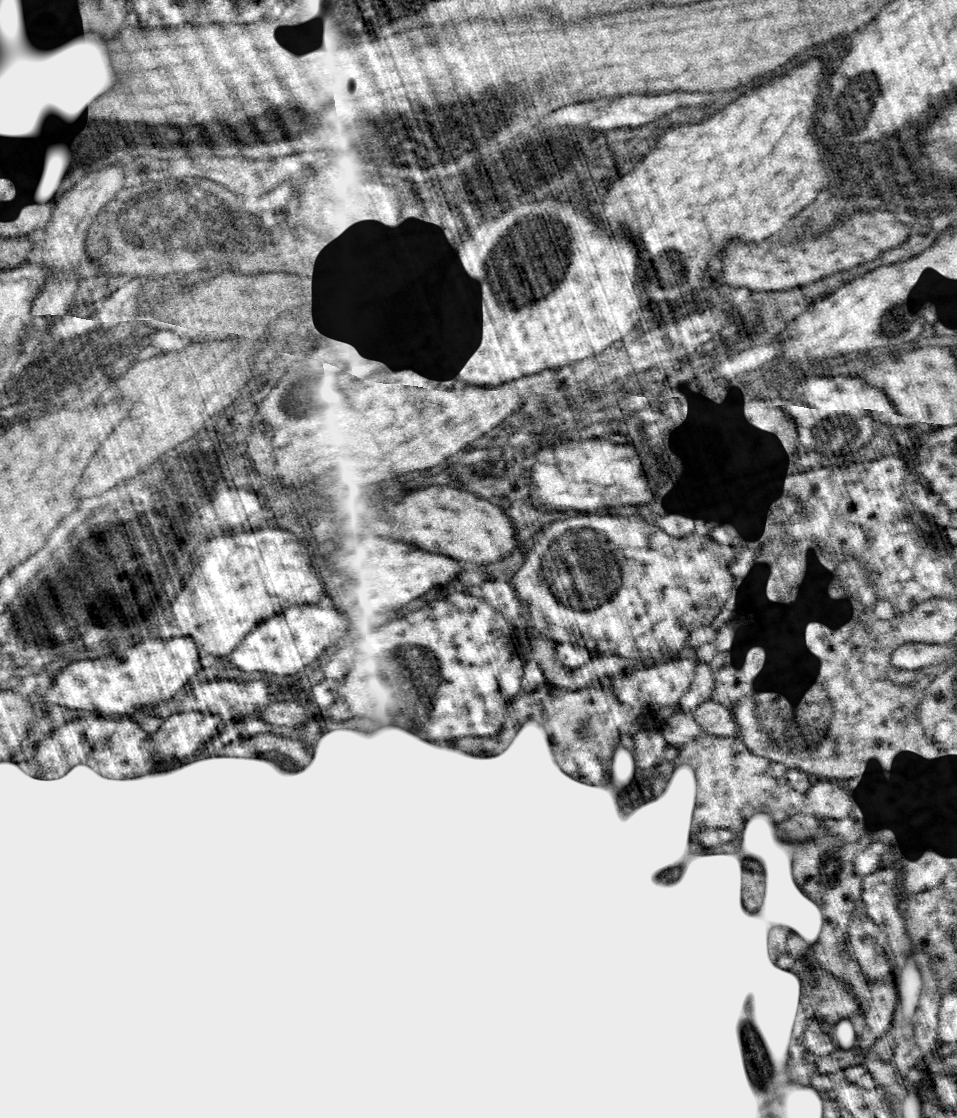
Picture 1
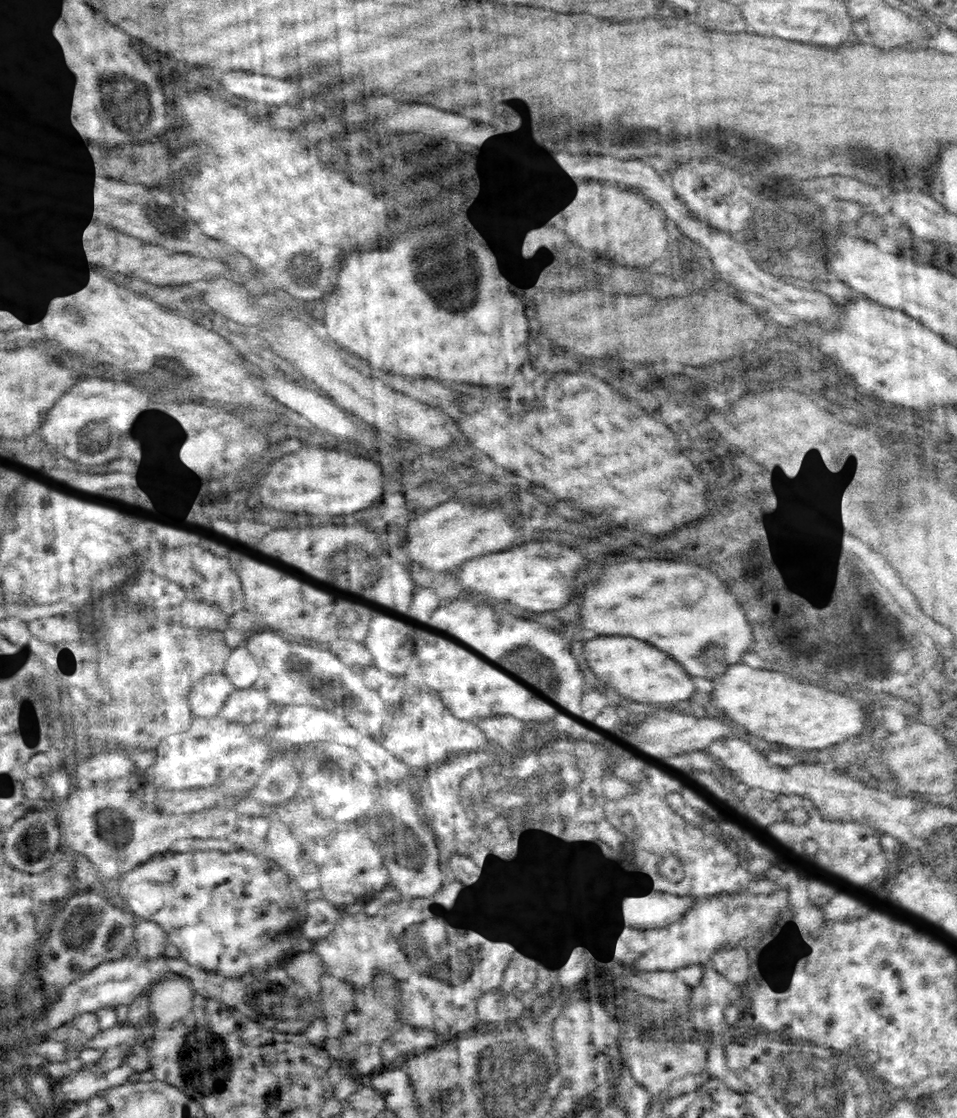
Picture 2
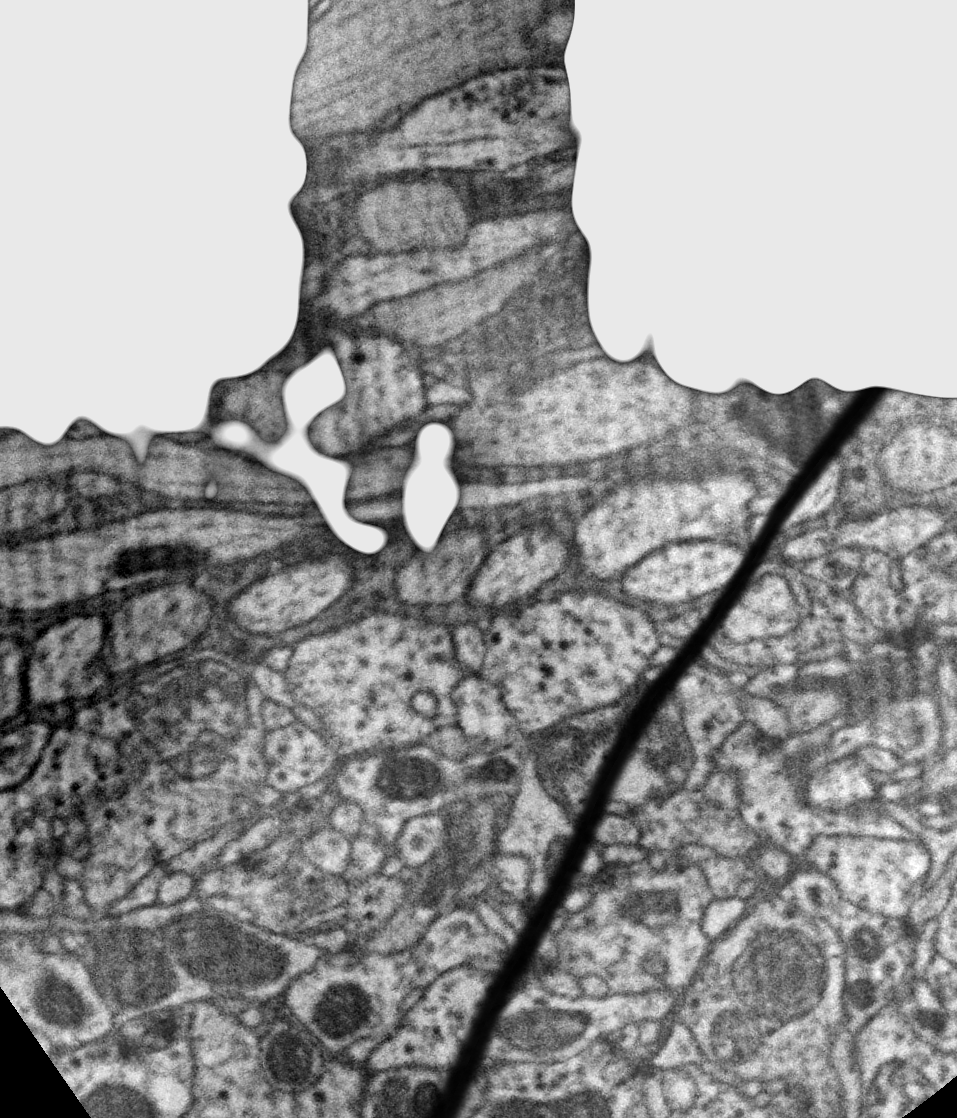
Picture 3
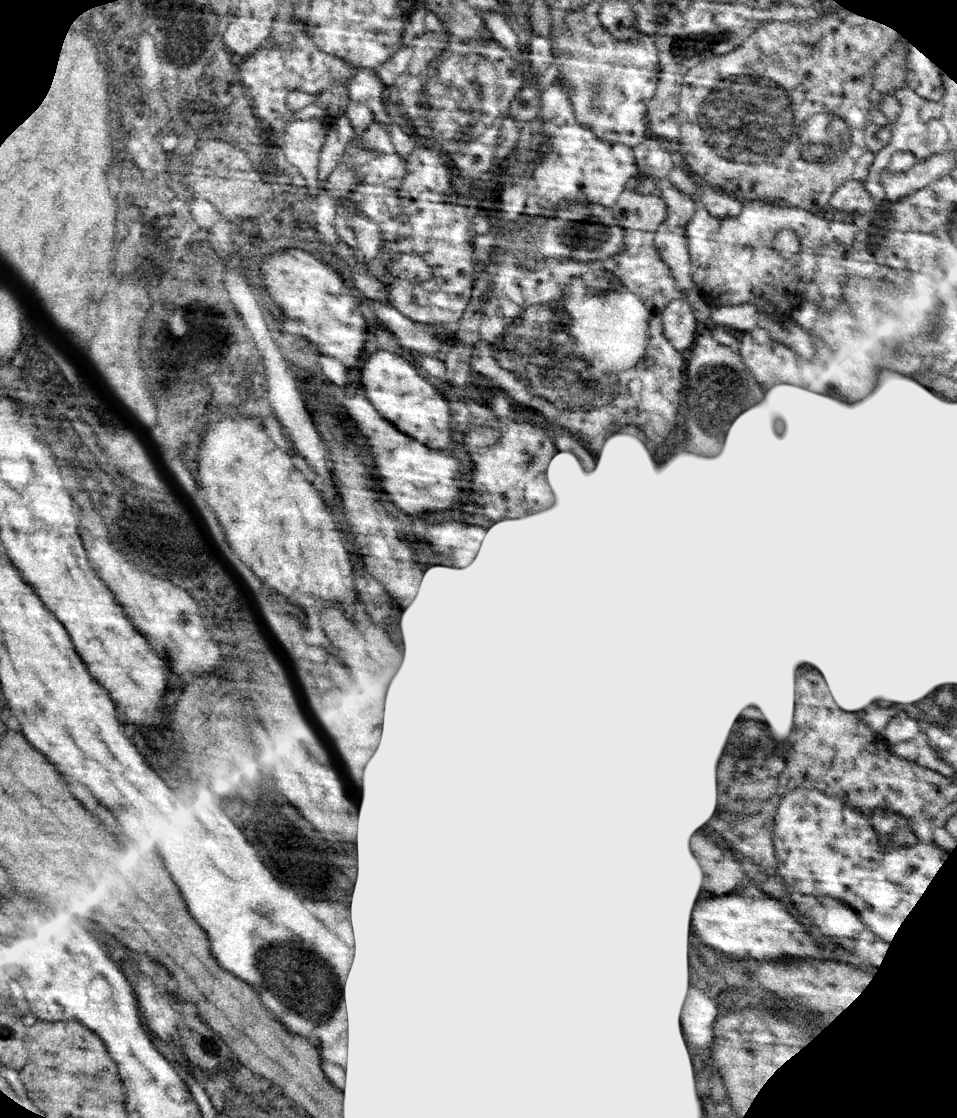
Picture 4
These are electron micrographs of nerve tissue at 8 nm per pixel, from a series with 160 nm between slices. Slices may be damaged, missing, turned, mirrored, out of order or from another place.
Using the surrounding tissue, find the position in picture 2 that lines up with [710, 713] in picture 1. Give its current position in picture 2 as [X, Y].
[240, 688]

